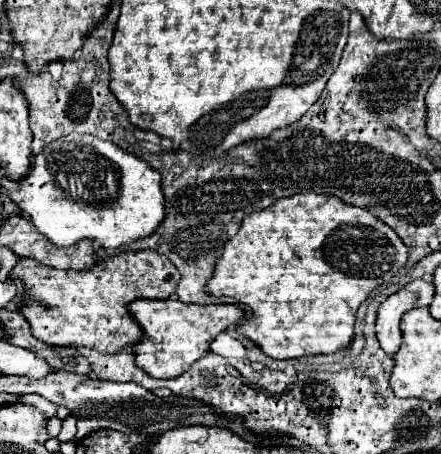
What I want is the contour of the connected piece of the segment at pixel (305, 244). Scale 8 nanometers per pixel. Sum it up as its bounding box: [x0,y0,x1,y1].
[205,192,407,360]

